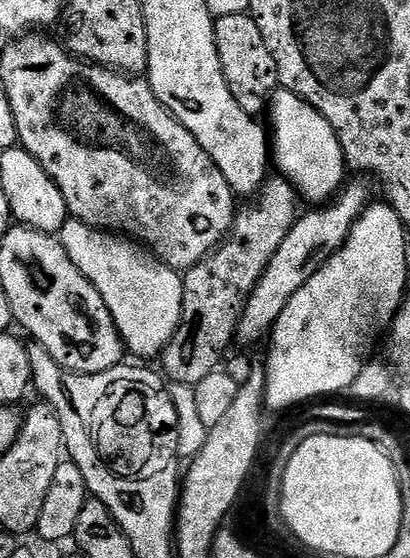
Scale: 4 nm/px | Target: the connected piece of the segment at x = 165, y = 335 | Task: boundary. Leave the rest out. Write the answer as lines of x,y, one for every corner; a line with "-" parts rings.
68,218
67,224
57,232
57,238
62,243
65,253
69,253
73,265
77,265
81,274
95,286
97,293
101,293
117,325
119,336
123,339
124,348
130,354
132,351
139,361
151,361
147,359
154,360
159,357
182,321
183,281
180,272
165,265
136,240
119,233
100,231
97,227
85,225
80,219

